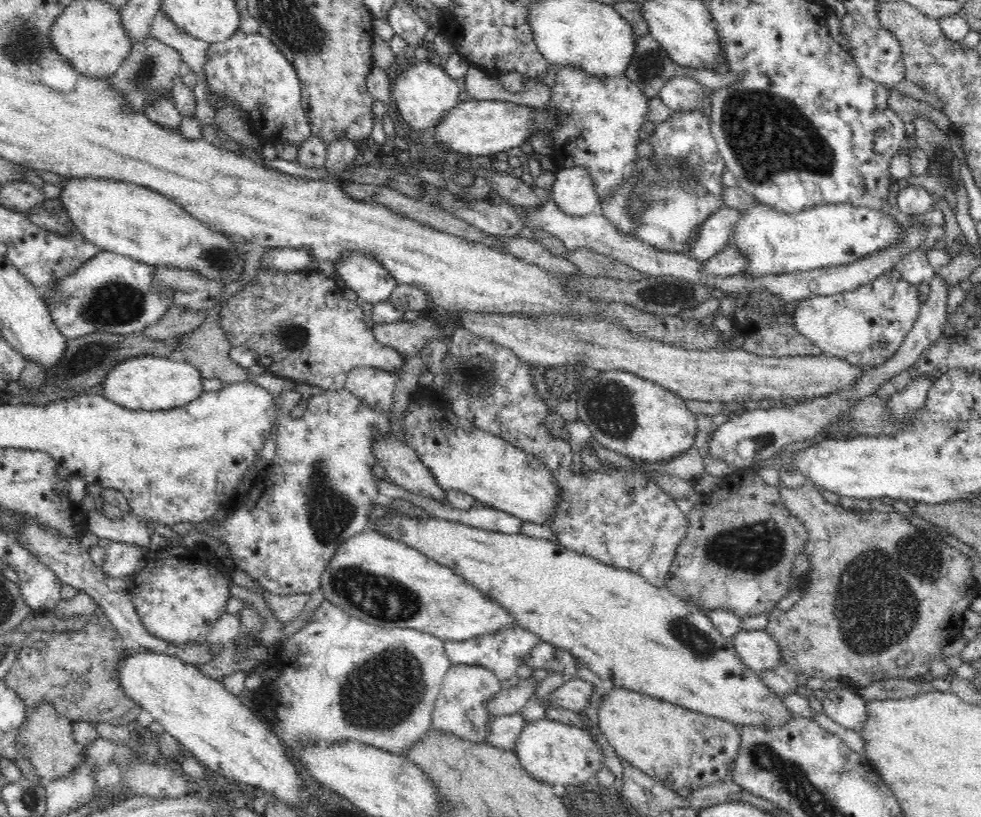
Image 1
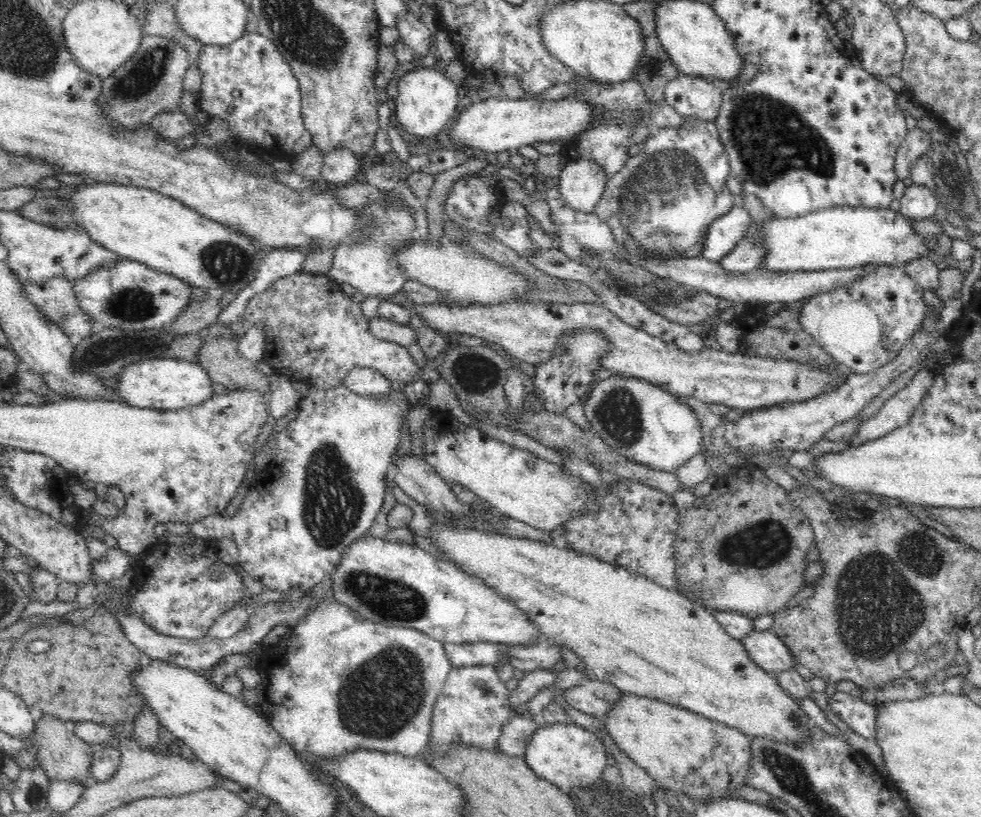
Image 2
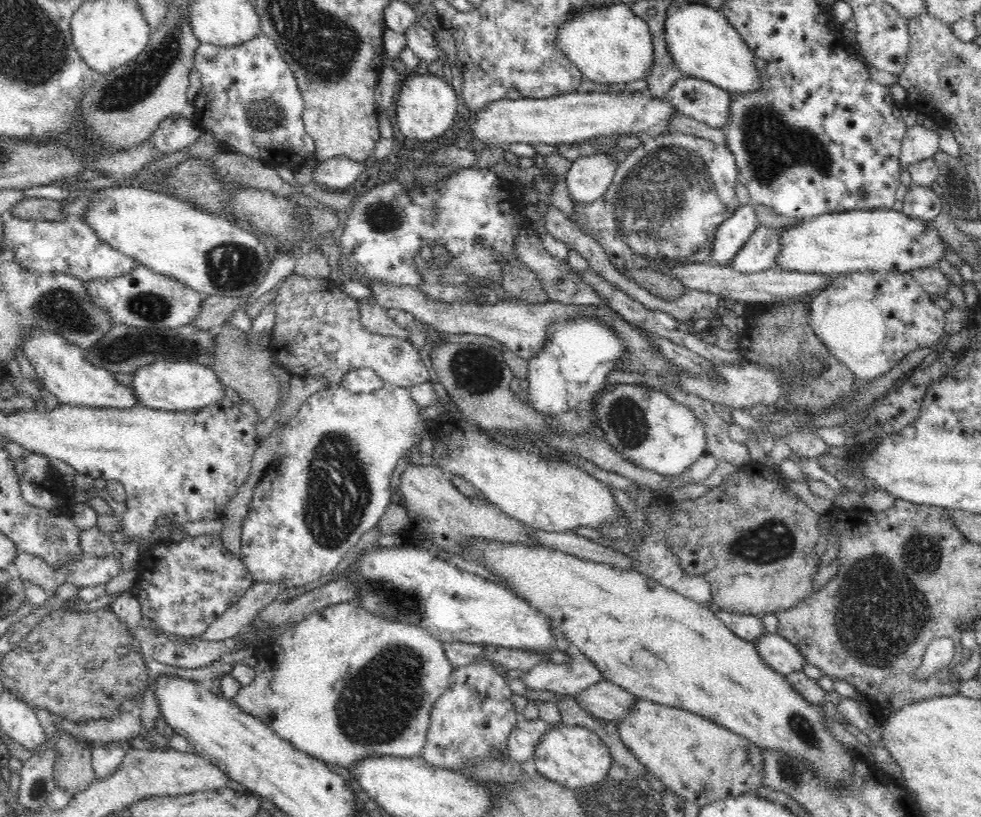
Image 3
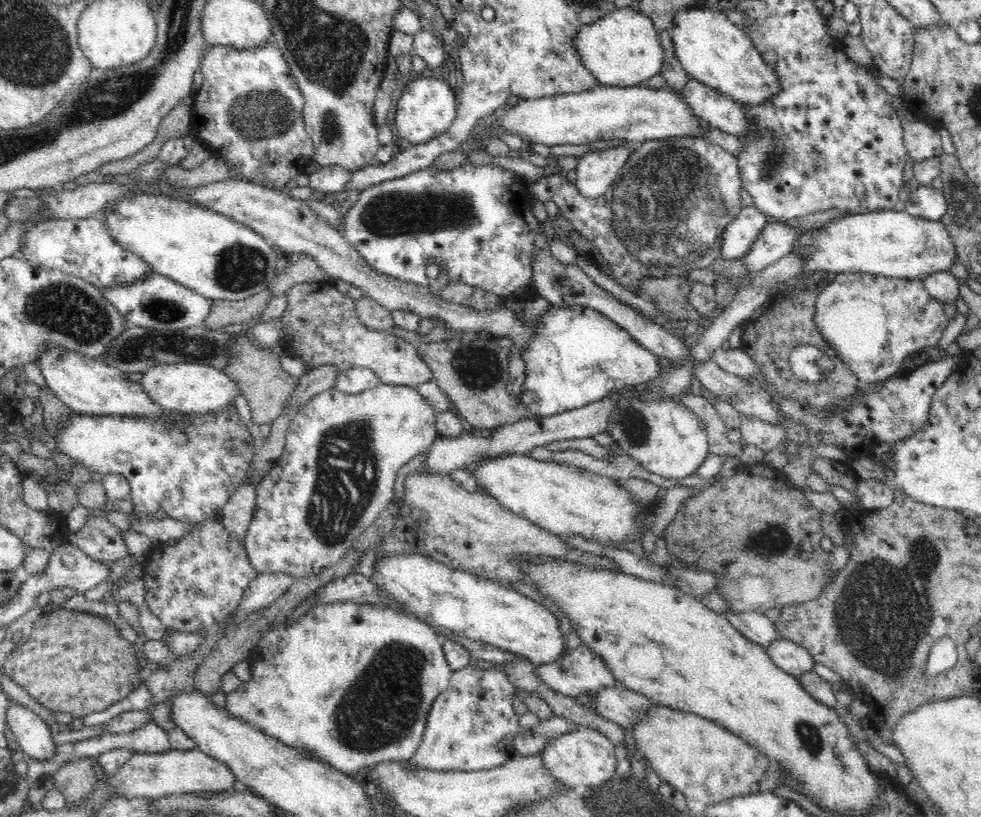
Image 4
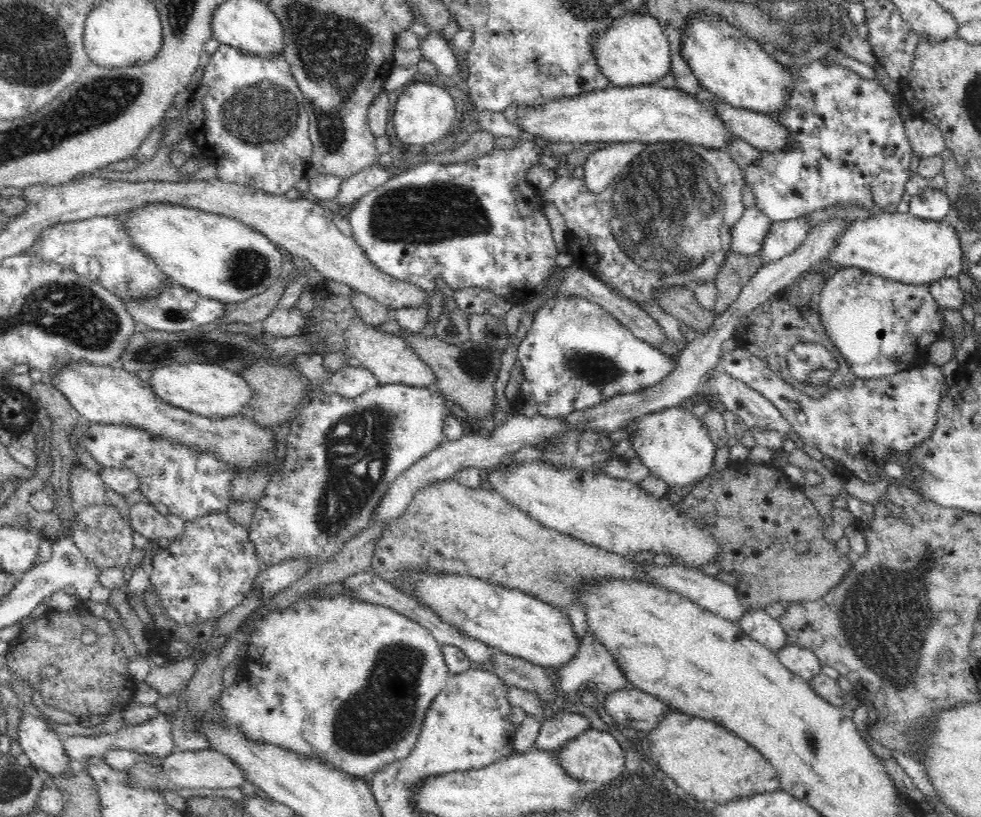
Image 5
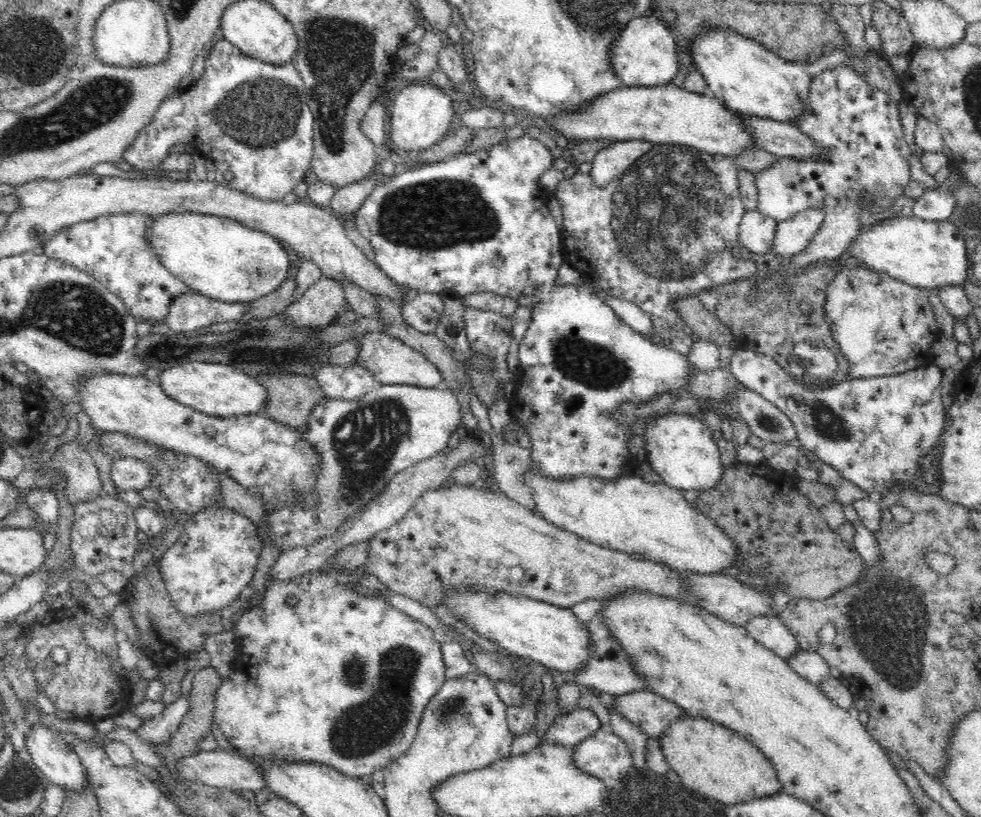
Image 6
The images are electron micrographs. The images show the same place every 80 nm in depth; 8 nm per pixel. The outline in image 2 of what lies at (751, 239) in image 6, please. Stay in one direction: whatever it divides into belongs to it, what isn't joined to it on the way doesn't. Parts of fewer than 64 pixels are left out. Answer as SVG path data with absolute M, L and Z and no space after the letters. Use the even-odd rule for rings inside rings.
M740 203L735 204L725 215L708 225L701 256L719 261L728 255L745 238L752 221L746 209Z

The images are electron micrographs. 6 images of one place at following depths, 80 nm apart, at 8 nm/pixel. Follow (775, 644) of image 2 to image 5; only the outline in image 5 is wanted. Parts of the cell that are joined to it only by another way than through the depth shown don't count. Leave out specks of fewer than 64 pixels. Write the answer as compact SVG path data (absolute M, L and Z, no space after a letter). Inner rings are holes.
M784 645L782 650L775 652L780 662L793 672L796 676L808 681L821 673L823 664L818 657L807 648L791 645Z

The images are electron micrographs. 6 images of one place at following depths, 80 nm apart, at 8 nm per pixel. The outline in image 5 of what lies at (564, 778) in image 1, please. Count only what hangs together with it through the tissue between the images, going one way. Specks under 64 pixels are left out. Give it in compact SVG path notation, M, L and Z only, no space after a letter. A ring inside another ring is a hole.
M592 728L571 738L565 745L556 749L555 754L568 776L580 782L595 782L600 786L610 783L620 775L625 763L625 749L623 740L614 731L606 732Z

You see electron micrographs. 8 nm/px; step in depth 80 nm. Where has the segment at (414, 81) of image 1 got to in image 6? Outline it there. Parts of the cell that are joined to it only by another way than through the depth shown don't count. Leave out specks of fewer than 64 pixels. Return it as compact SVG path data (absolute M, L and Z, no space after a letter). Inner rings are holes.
M408 83L397 88L397 94L392 102L389 103L389 114L391 121L391 132L388 138L398 146L400 157L405 159L413 154L424 151L438 144L452 129L450 123L455 116L455 103L442 89L423 83Z

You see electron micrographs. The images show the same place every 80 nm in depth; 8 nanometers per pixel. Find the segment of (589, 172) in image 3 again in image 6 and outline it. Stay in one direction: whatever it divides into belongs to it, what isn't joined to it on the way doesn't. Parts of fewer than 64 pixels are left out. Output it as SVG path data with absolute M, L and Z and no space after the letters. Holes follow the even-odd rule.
M644 140L613 141L606 148L600 149L591 160L589 177L596 186L606 186L627 172L633 162L644 156L652 145Z

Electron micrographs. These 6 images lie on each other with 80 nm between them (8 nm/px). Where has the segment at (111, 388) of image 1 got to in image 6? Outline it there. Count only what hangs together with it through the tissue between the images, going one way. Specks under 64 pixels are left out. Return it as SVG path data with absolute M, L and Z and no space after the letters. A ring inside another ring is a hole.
M198 361L177 364L160 374L158 385L170 399L212 417L260 414L266 410L266 400L268 400L268 391L258 383L257 378L228 364Z

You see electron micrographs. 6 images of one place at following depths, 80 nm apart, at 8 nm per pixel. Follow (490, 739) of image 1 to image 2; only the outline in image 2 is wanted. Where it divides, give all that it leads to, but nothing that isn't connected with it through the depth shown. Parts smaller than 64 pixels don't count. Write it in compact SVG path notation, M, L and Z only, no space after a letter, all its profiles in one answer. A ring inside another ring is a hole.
M515 714L502 727L502 732L497 742L498 749L512 756L524 757L527 742L539 726L540 723L536 722L534 718Z

